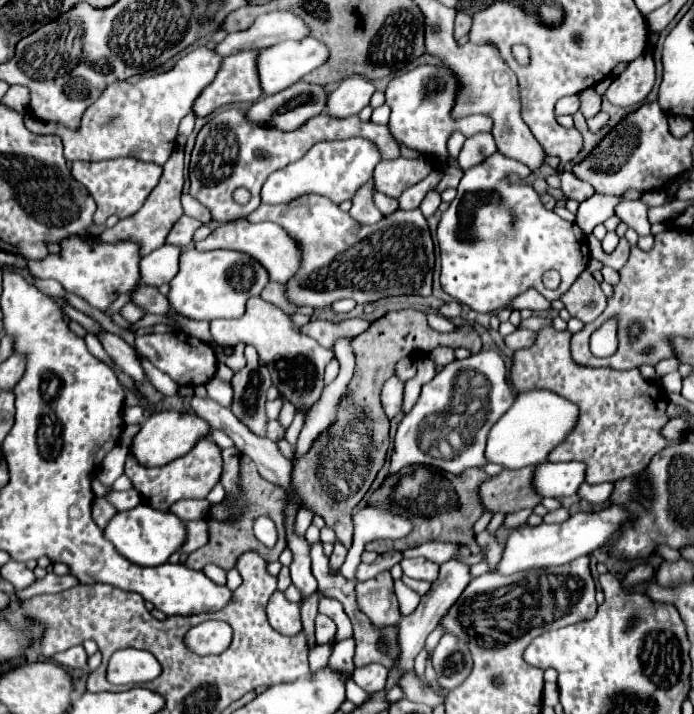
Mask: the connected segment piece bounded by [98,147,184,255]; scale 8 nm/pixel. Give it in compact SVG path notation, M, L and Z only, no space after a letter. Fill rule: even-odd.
M178 147L174 149L174 155L170 155L170 159L164 165L162 177L158 181L158 185L154 187L152 195L146 199L146 203L142 205L142 209L134 215L126 219L119 220L115 226L109 228L109 232L101 234L100 241L116 243L118 241L130 240L138 241L142 245L142 255L152 253L154 249L162 247L166 243L166 235L172 229L172 225L182 217L182 205L180 205L180 195L182 195L182 169L184 169L184 149Z

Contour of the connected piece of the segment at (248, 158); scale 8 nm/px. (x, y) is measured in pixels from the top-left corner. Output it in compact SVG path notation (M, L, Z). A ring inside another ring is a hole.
M227 107L218 113L208 127L200 129L192 159L190 159L190 195L198 199L202 205L206 205L212 213L212 219L218 223L228 223L236 221L242 217L248 217L254 209L260 205L260 189L266 181L266 177L306 155L306 151L320 141L342 141L350 137L364 137L370 139L380 155L382 161L398 159L400 157L400 145L398 141L390 135L388 125L376 125L372 121L360 121L358 117L346 117L346 119L332 119L328 115L318 115L308 119L302 127L290 133L282 133L272 127L262 127L246 121L244 111L237 107ZM236 187L246 187L252 193L252 199L248 207L240 207L232 199L232 191ZM224 203L224 205L218 205Z

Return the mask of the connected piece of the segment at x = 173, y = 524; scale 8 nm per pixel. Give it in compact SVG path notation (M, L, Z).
M140 503L134 509L118 511L104 527L104 535L124 559L130 559L136 565L162 565L184 543L186 529L184 521L174 513L162 513Z

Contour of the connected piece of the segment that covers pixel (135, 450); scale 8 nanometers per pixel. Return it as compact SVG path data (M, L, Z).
M178 411L154 413L142 423L140 431L134 435L130 453L142 467L160 467L160 465L170 463L172 459L186 455L194 447L194 443L208 431L210 431L210 425L202 417L186 415L186 413L178 413Z

